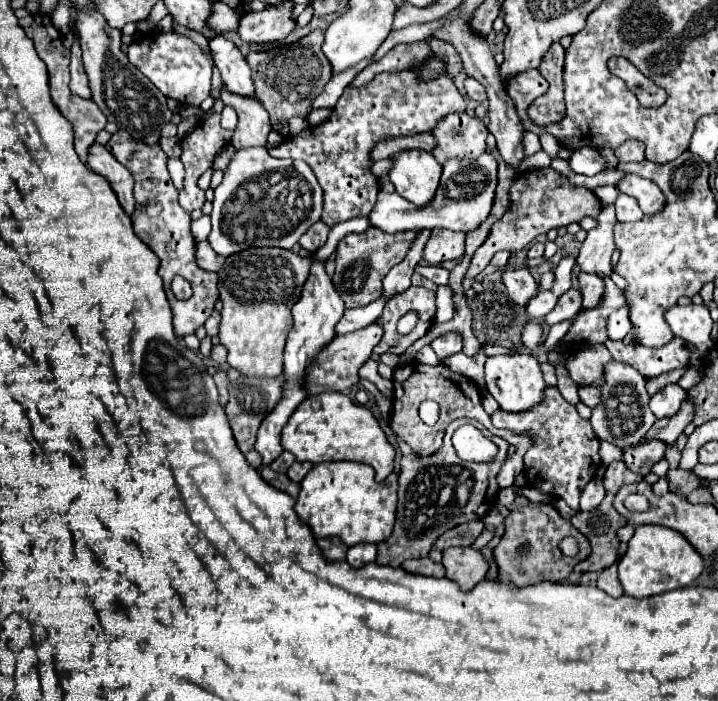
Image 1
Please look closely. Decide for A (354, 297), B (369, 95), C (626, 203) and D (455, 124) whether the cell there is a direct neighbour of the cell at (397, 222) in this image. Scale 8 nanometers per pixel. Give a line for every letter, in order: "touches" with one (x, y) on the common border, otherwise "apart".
A: touches (393, 232)
B: touches (375, 202)
C: apart
D: touches (460, 158)

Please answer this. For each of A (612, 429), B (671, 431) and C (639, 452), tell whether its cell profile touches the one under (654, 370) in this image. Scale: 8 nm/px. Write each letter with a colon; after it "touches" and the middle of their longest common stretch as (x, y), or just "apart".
A: touches (633, 366)
B: apart
C: apart

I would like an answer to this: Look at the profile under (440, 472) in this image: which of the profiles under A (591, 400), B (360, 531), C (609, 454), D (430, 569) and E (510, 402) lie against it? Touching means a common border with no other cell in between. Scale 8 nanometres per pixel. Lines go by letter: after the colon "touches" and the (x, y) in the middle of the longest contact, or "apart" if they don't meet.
A: apart
B: touches (395, 512)
C: apart
D: touches (413, 558)
E: apart

